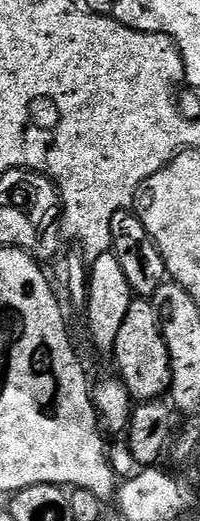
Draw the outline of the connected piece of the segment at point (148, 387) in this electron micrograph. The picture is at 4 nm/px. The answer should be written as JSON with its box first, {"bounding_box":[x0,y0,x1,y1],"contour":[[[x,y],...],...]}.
{"bounding_box":[114,299,172,403],"contour":[[[136,299],[119,328],[114,350],[119,380],[128,388],[128,394],[137,402],[143,403],[160,399],[172,388],[172,368],[170,355],[166,351],[166,339],[160,330],[160,315],[151,300]]]}

